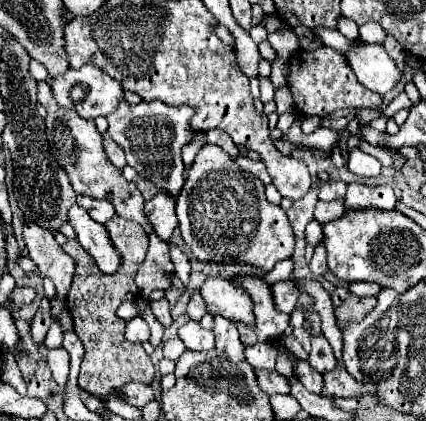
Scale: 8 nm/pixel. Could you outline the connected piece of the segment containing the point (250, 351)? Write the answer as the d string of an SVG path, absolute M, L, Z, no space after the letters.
M257 343L257 345L247 345L245 347L245 357L251 367L257 369L273 369L277 351L271 343Z

